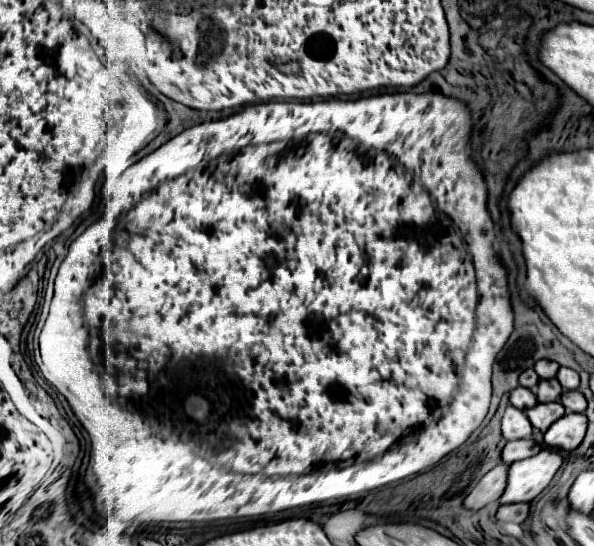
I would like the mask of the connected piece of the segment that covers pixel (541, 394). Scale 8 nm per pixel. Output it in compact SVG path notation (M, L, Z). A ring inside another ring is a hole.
M547 379L547 381L539 381L535 393L537 393L539 403L551 403L551 401L559 401L563 387L557 379Z

